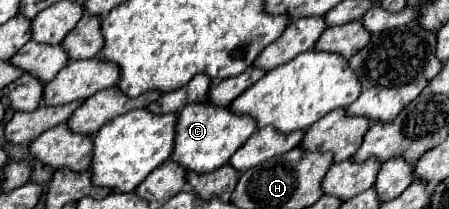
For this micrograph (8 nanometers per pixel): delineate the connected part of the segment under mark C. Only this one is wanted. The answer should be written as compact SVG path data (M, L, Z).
M207 102L187 104L177 116L175 126L175 146L171 154L171 162L177 162L187 172L209 174L233 156L233 152L245 144L245 140L255 132L255 120L251 116L235 116L227 108L215 108Z

